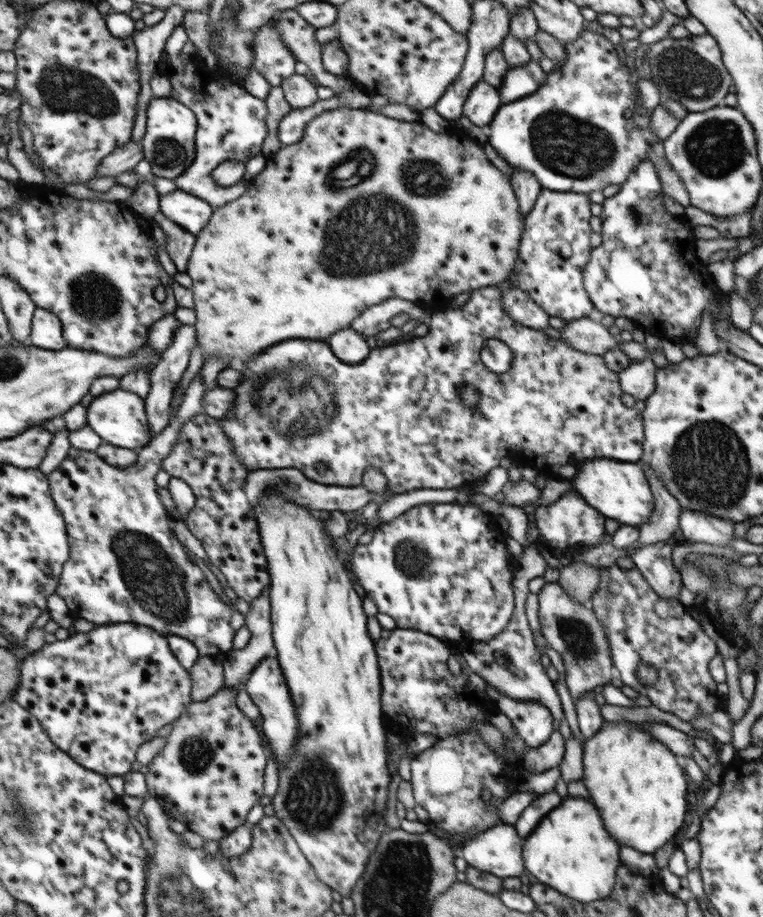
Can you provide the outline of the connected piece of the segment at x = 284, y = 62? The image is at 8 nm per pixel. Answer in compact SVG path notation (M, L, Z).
M277 15L271 21L260 26L254 39L253 70L261 74L273 86L281 86L281 82L292 76L297 60L290 49L281 41L275 30Z

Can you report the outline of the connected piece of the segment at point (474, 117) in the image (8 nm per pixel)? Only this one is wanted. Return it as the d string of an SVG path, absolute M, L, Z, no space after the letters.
M485 80L477 82L470 91L463 106L463 114L477 127L489 127L502 104L496 88Z

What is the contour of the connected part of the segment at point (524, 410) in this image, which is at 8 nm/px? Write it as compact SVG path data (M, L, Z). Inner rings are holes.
M482 287L470 292L469 298L459 308L449 308L431 314L427 320L428 333L426 336L416 337L404 344L386 345L374 348L369 356L360 364L344 364L340 362L332 353L330 345L326 341L316 341L312 339L291 339L286 342L278 342L271 346L271 349L264 350L262 354L252 356L248 362L240 363L238 366L243 370L242 384L234 388L234 406L231 415L225 419L219 419L219 425L224 434L227 434L233 446L233 453L240 459L240 463L248 468L248 471L259 469L280 469L294 468L300 470L306 478L317 483L324 483L332 486L355 487L362 484L362 475L370 468L380 470L388 479L389 489L395 494L405 491L418 490L421 488L446 489L458 488L460 486L471 485L479 479L484 479L489 472L500 465L502 458L512 458L514 465L519 468L530 467L537 470L539 474L549 477L572 480L578 474L580 466L584 462L594 460L594 458L608 458L620 462L638 463L643 453L643 416L638 409L624 406L621 402L622 388L620 387L618 373L608 369L602 355L585 354L562 340L554 340L544 334L544 332L531 329L520 325L506 314L501 303L501 294L495 287ZM490 338L496 338L508 345L514 360L512 368L508 372L496 374L490 372L484 362L480 360L482 346ZM462 387L474 387L480 393L478 404L467 407L460 402L460 389ZM252 404L264 414L269 414L273 420L273 426L252 426ZM322 463L326 470L318 472L316 464Z

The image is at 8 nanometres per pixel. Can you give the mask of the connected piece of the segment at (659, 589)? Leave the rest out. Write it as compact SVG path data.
M655 542L637 546L630 554L646 582L662 598L676 598L683 584L679 571L672 565L673 542Z

